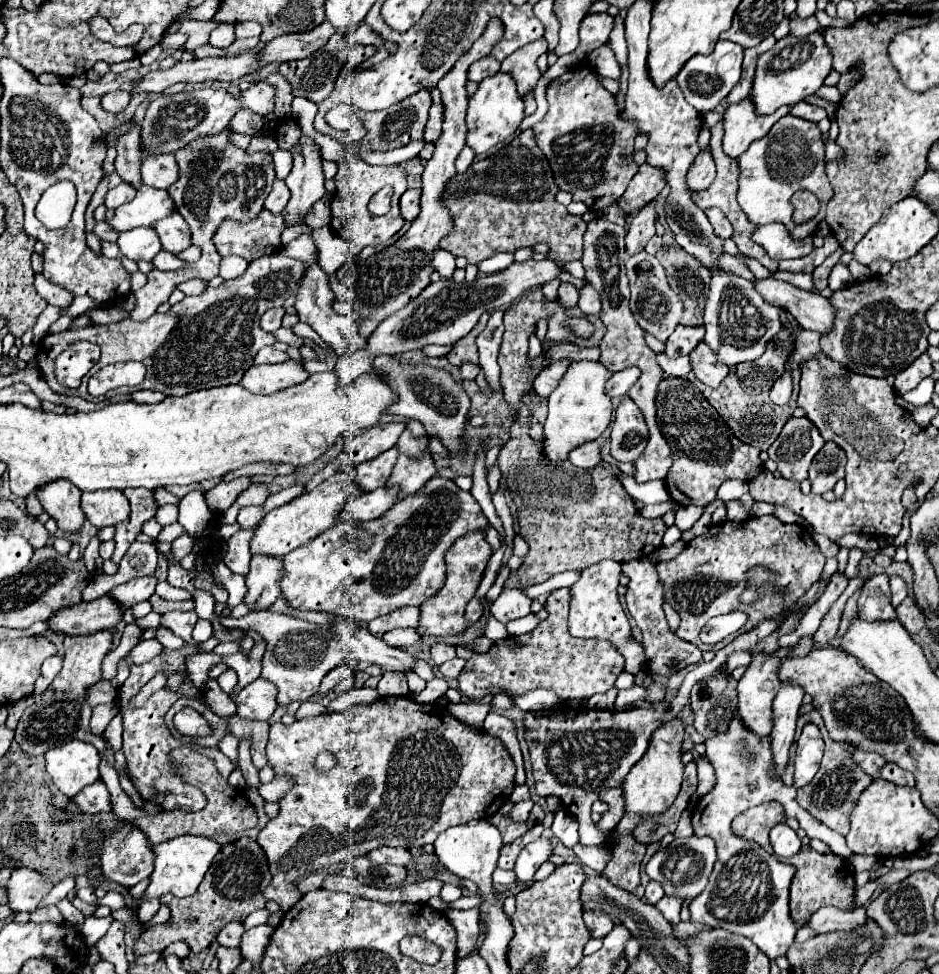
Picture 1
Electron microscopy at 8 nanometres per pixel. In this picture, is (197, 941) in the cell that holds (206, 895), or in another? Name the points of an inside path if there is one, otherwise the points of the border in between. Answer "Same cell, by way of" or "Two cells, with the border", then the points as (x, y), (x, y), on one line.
Same cell, by way of (206, 919)

